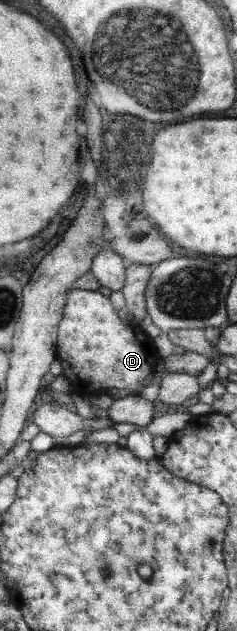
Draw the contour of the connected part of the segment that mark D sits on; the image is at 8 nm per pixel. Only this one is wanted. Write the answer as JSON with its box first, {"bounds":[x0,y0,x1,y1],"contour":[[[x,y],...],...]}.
{"bounds":[58,287,158,397],"contour":[[[75,287],[70,290],[63,320],[59,324],[58,359],[63,369],[61,375],[71,384],[71,393],[91,397],[107,393],[110,388],[116,388],[134,391],[135,395],[140,395],[142,383],[154,373],[158,361],[154,343],[142,331],[138,329],[138,325],[124,325],[124,320],[115,311],[109,297],[102,293]]]}

